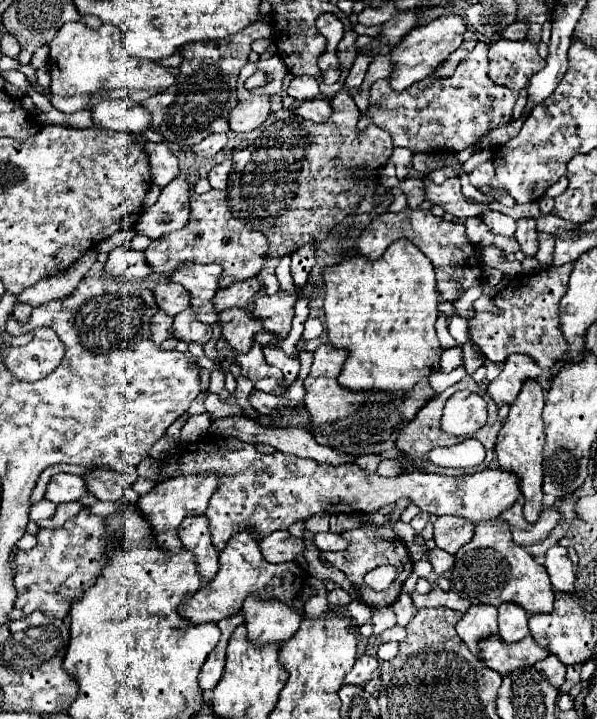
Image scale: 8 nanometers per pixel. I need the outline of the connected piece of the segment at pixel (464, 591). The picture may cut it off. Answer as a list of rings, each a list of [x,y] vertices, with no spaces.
[[[500,518],[482,520],[476,524],[474,538],[458,550],[454,568],[450,570],[452,590],[464,598],[474,598],[484,604],[500,606],[502,602],[520,604],[528,612],[552,612],[554,590],[544,566],[512,540],[508,524]]]

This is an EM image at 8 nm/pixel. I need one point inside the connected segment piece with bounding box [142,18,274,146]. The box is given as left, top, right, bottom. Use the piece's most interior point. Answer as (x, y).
(209, 81)

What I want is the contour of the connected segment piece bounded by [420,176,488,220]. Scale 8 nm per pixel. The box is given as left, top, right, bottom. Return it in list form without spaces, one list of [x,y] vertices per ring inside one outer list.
[[[428,176],[420,178],[426,184],[426,200],[444,208],[444,212],[464,220],[470,216],[482,216],[488,210],[488,204],[468,200],[460,190],[460,178],[446,178],[444,184],[434,184]]]

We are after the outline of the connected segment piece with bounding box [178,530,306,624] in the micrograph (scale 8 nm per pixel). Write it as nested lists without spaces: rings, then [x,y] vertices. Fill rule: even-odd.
[[[242,530],[236,534],[228,546],[220,552],[220,570],[218,574],[196,594],[186,596],[184,602],[178,606],[178,612],[186,616],[192,624],[202,624],[202,622],[218,622],[226,616],[236,614],[242,608],[242,602],[248,594],[256,592],[262,598],[278,598],[292,602],[298,592],[304,586],[304,570],[298,564],[270,564],[262,552],[260,552],[260,540],[256,538],[254,532]]]

